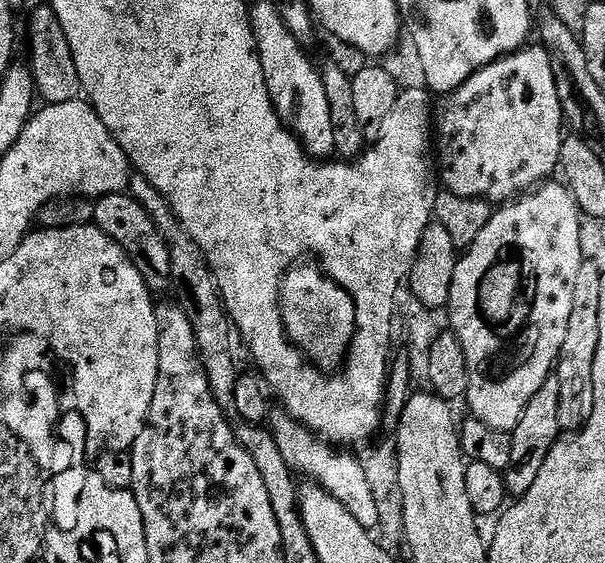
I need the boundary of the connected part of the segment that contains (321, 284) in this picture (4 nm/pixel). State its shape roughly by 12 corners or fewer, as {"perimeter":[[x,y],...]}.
{"perimeter":[[317,265],[279,292],[290,342],[319,370],[345,362],[354,302]]}

